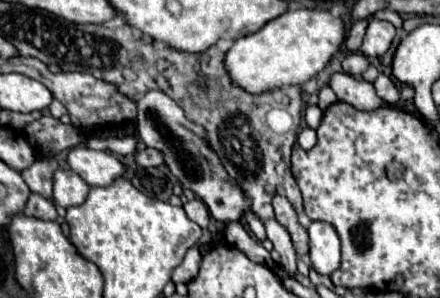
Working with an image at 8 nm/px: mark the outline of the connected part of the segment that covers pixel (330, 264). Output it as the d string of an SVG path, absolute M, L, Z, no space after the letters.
M312 222L308 234L312 268L322 276L334 274L340 268L340 238L336 230L326 222Z

